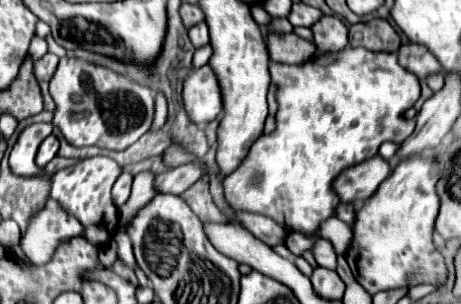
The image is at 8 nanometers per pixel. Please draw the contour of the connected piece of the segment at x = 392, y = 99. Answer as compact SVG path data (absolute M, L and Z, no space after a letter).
M343 48L341 52L317 52L311 60L307 60L305 64L277 64L277 62L271 62L269 64L269 72L271 72L271 82L277 86L277 92L275 92L275 98L277 98L277 104L279 104L279 110L275 114L275 120L277 120L277 128L273 134L269 136L261 136L249 156L245 158L245 162L229 176L223 180L223 188L225 188L225 198L229 202L231 208L235 210L247 210L247 212L257 212L257 214L263 214L263 216L269 216L273 218L275 222L279 222L287 232L295 232L295 230L301 230L301 232L315 232L319 228L319 222L327 220L333 216L333 208L339 204L337 196L333 196L333 192L329 192L329 184L333 180L333 176L337 176L337 172L341 172L341 168L349 168L353 164L361 164L361 160L369 160L371 156L377 154L379 146L383 142L395 142L395 144L401 144L403 140L407 140L411 134L413 134L413 128L416 126L415 119L408 119L405 116L405 110L409 110L415 100L419 98L419 78L411 72L407 72L405 68L399 66L397 62L397 56L395 54L389 54L389 52L371 52L371 50L365 50L365 48Z

